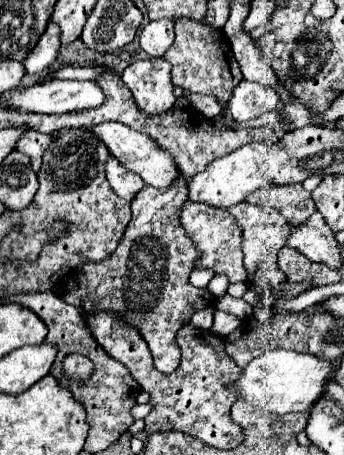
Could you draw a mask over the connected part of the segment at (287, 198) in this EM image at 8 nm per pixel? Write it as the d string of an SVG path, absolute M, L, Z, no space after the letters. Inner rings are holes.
M270 184L268 188L254 192L254 196L250 196L248 202L276 208L290 224L304 222L316 210L310 192L306 192L302 184L292 184L292 186Z

